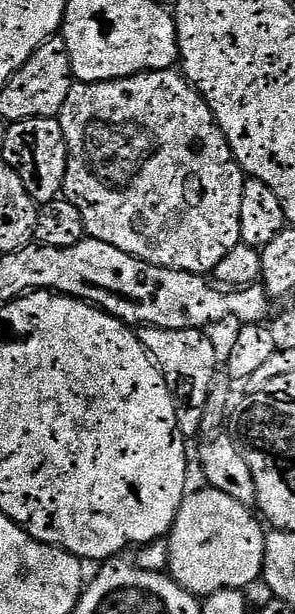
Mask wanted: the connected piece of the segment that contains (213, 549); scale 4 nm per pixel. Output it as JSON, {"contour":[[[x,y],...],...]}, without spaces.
{"contour":[[[191,490],[183,499],[178,515],[174,518],[174,526],[171,527],[168,536],[168,574],[195,597],[220,593],[220,589],[237,591],[250,589],[254,582],[262,579],[262,562],[266,544],[266,531],[263,524],[259,516],[251,508],[236,501],[236,497],[228,497],[228,493],[223,491],[205,490]]]}

